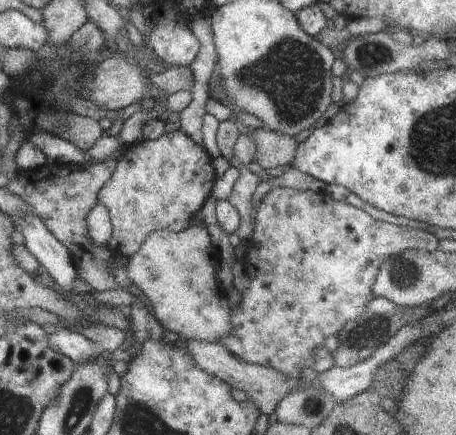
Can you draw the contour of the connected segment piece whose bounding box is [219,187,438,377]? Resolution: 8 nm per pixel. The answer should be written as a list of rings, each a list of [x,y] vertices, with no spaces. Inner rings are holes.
[[[274,187],[267,193],[258,206],[255,229],[251,234],[250,242],[246,248],[246,265],[247,268],[250,268],[250,274],[252,274],[252,270],[254,270],[254,280],[252,280],[250,288],[242,294],[243,299],[240,307],[236,308],[236,310],[231,309],[231,323],[233,328],[231,334],[219,342],[234,356],[241,358],[241,361],[251,362],[253,365],[267,366],[269,369],[279,370],[289,377],[300,377],[301,370],[304,367],[312,367],[314,348],[322,345],[326,336],[337,336],[337,332],[342,329],[348,321],[351,321],[355,316],[362,314],[363,310],[367,308],[367,302],[377,296],[373,292],[373,284],[379,273],[379,268],[387,261],[388,257],[394,257],[398,253],[408,249],[434,252],[434,250],[436,250],[437,242],[437,236],[428,231],[375,220],[363,209],[358,209],[357,207],[343,203],[342,201],[337,201],[331,194],[324,190],[313,192],[297,191],[290,187]]]

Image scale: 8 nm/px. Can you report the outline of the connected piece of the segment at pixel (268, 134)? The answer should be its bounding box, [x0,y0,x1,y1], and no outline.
[250,129,296,169]

